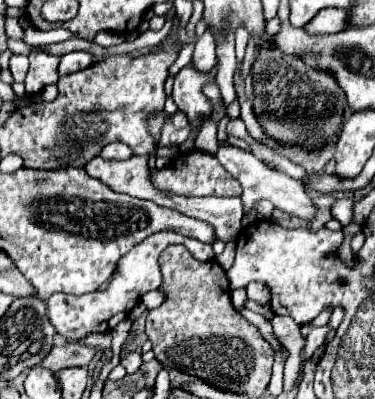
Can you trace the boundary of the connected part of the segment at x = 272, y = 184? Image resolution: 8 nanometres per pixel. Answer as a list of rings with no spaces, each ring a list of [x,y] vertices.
[[[220,143],[216,159],[222,163],[222,167],[240,181],[242,185],[242,203],[244,203],[244,214],[249,213],[254,207],[258,199],[268,199],[276,205],[276,209],[282,209],[290,215],[296,215],[304,221],[310,221],[316,215],[316,205],[312,203],[312,199],[308,197],[308,193],[304,191],[304,187],[300,185],[300,181],[270,169],[268,165],[264,165],[262,161],[258,161],[252,153],[232,145],[232,143]]]

